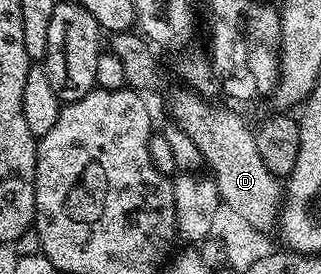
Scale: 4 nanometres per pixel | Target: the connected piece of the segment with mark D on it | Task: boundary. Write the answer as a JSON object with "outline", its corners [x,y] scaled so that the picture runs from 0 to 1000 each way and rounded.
{"outline":[[[564,325],[530,376],[539,445],[598,507],[629,562],[639,606],[679,682],[695,745],[735,763],[760,803],[798,839],[838,847],[863,818],[872,759],[885,737],[885,668],[822,602],[798,547],[791,478],[748,423],[710,394],[676,405],[664,372],[632,361],[589,325]]]}

